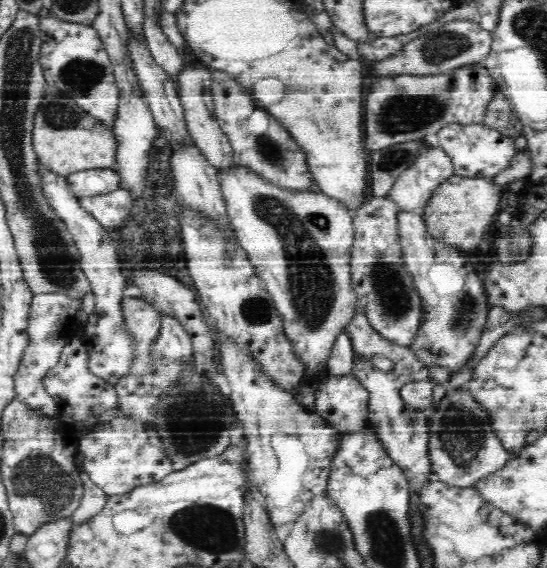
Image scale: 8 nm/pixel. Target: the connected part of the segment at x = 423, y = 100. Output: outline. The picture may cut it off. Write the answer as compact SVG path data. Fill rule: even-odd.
M479 65L425 75L390 73L373 76L364 100L364 146L366 150L378 152L394 144L432 139L450 124L480 124L494 92L496 81Z

